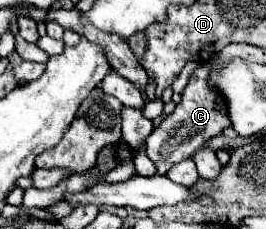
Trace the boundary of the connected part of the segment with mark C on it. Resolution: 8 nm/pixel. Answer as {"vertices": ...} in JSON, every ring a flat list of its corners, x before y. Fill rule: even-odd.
{"vertices":[[200,64,196,68,186,90,182,92,182,100,176,106,176,110,168,114,144,140,144,152,152,160,152,164,156,166,156,174,160,176,166,174,174,164,190,158,196,150,204,146,204,142,208,142,212,136,222,134,222,130,230,126,230,118,222,96,216,90,212,90,206,82,210,68,210,64]]}

